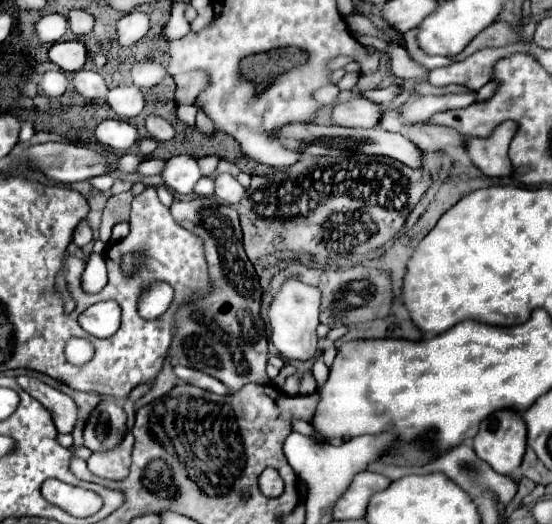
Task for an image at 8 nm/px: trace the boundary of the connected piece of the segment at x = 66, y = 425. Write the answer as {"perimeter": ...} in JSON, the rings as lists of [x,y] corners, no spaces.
{"perimeter":[[[23,375],[23,377],[17,377],[17,383],[33,399],[37,399],[41,405],[47,407],[47,411],[51,413],[59,433],[68,434],[73,431],[73,427],[77,423],[77,405],[69,395],[45,385],[43,381],[39,381],[35,377],[25,377]]]}

